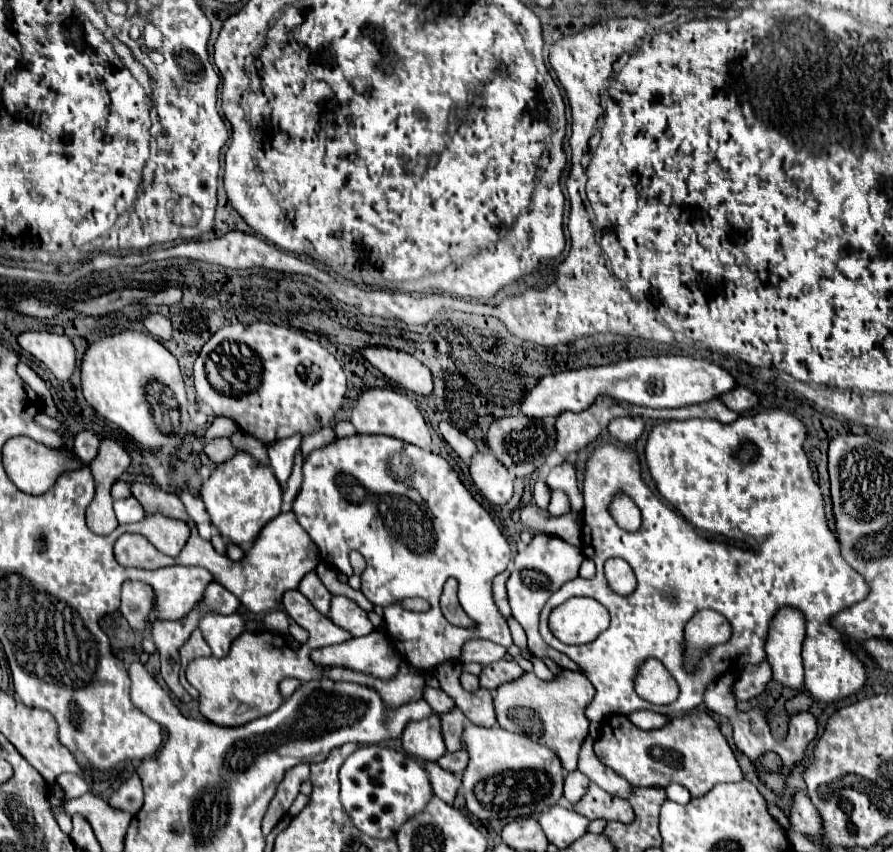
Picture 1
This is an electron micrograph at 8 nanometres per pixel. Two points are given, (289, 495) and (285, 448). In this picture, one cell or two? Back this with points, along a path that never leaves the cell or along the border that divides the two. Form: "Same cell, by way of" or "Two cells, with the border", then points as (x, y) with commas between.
Two cells, with the border (287, 483), (292, 473), (292, 467), (296, 455)

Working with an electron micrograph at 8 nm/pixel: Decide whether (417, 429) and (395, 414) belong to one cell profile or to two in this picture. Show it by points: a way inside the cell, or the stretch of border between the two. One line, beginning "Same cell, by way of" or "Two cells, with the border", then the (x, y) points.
Same cell, by way of (407, 416)

